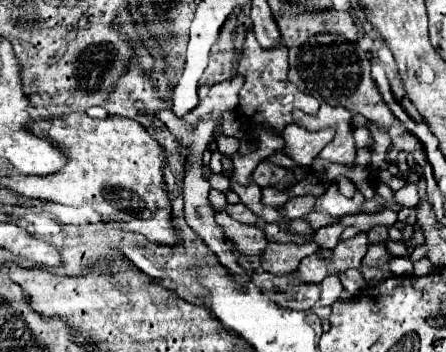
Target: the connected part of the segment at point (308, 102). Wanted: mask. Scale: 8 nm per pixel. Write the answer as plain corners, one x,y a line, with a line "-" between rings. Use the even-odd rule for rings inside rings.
249,27
245,45
243,45
243,55
239,59
239,67
235,73
235,75
245,77
245,83
239,91
239,107
237,107
243,131
271,129
277,135
281,135
289,123
295,123
295,119
293,119
295,109
299,109
307,115
315,115
319,111
319,101
315,97
301,93
295,85
291,85
287,81
287,71
289,71
287,47
283,45
283,41
279,45
275,45
273,49
263,49
255,39
253,29

